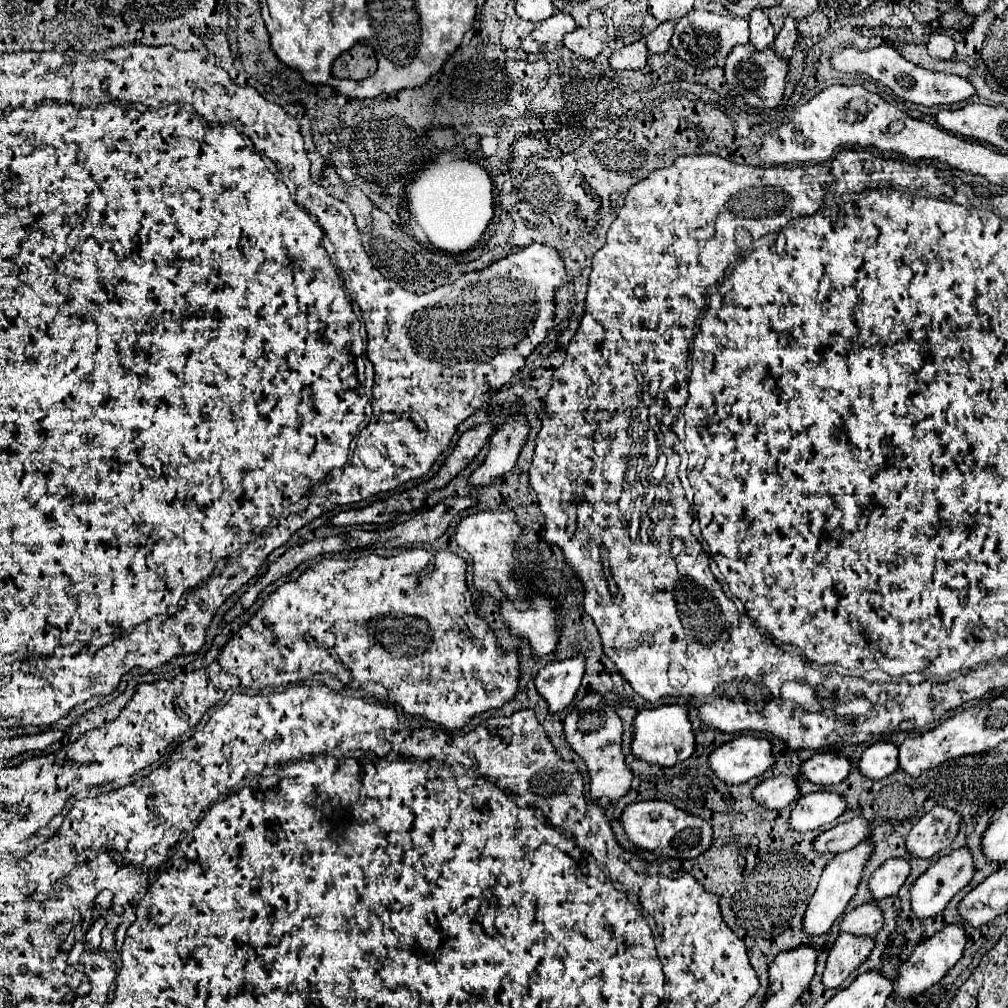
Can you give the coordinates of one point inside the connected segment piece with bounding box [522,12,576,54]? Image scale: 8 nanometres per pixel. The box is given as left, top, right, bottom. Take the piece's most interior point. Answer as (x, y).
(547, 36)

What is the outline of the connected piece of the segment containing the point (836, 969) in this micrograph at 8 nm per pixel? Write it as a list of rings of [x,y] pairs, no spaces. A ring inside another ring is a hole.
[[[840,932],[834,946],[830,948],[822,984],[824,988],[840,986],[872,952],[874,936],[854,936]]]

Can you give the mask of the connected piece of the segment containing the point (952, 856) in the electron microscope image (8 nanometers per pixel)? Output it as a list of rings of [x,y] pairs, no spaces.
[[[964,846],[964,848],[958,848],[958,850],[952,850],[950,854],[942,856],[938,862],[934,862],[912,886],[910,894],[912,894],[912,912],[918,916],[918,918],[930,918],[930,916],[936,916],[938,912],[942,912],[946,908],[946,904],[962,890],[970,884],[972,876],[974,876],[974,858],[970,854],[970,850]]]

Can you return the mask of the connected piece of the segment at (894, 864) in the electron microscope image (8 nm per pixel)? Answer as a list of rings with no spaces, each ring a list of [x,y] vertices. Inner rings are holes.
[[[908,858],[886,860],[870,878],[870,890],[874,894],[874,900],[882,900],[882,898],[898,894],[898,890],[906,882],[908,874],[910,874]]]

